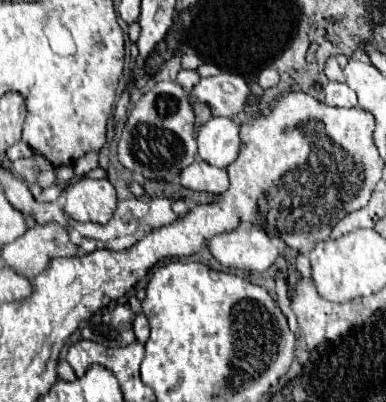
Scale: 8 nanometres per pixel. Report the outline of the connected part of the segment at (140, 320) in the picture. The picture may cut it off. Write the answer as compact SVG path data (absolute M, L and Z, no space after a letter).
M137 314L135 322L133 322L133 330L139 342L147 342L149 340L149 320L145 318L145 314Z

